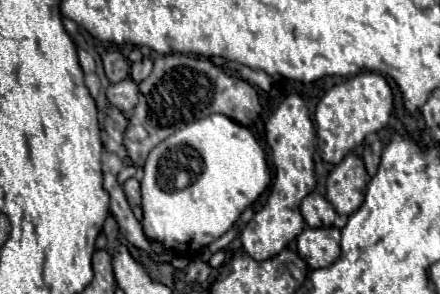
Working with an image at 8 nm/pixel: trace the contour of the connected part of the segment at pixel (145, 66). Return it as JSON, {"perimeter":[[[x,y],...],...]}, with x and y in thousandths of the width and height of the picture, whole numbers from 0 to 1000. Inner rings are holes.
{"perimeter":[[[323,201],[318,214],[300,214],[300,241],[295,241],[295,269],[305,282],[318,282],[327,276],[345,241],[345,207],[341,201]]]}

